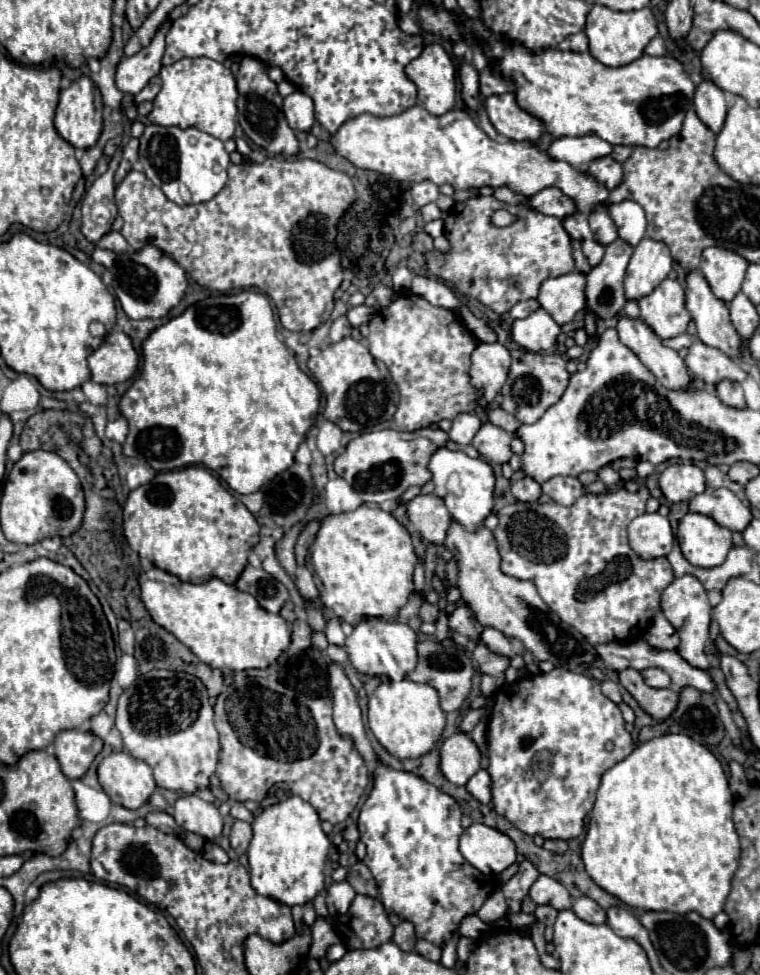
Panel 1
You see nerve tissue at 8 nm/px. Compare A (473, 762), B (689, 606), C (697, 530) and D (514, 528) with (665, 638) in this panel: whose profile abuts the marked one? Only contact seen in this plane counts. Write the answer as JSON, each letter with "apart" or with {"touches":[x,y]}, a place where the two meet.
{"A":"apart","B":{"touches":[673,627]},"C":"apart","D":{"touches":[650,622]}}

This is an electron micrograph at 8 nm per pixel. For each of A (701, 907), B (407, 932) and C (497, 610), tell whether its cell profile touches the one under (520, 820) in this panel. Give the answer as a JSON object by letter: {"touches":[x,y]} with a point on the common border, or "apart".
{"A":{"touches":[599,784]},"B":"apart","C":{"touches":[567,668]}}

